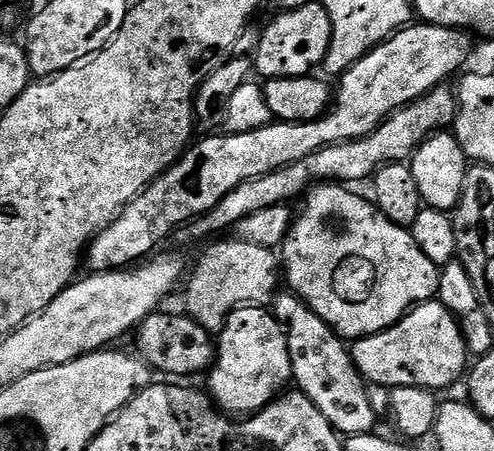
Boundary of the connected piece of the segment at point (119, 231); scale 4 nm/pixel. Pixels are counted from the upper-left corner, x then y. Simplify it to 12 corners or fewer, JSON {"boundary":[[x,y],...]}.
{"boundary":[[410,24],[317,121],[202,136],[87,250],[136,266],[244,181],[371,135],[466,68],[463,29]]}

